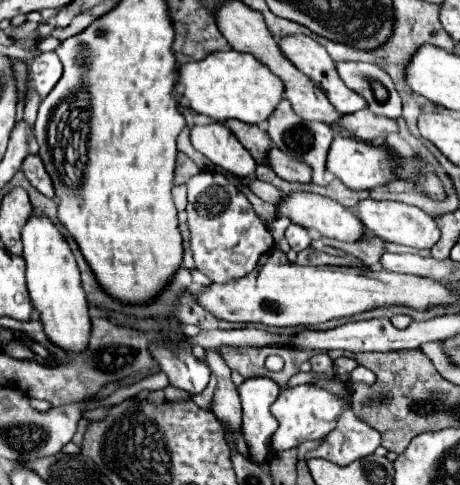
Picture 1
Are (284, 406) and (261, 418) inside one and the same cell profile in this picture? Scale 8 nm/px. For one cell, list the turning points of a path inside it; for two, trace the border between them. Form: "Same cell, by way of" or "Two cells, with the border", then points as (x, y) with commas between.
Two cells, with the border (271, 454), (269, 447), (270, 438), (277, 430), (277, 420), (271, 413), (271, 407), (278, 399), (281, 389)

